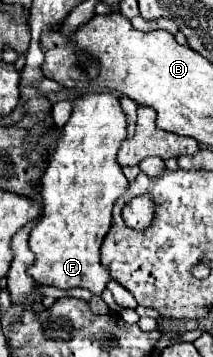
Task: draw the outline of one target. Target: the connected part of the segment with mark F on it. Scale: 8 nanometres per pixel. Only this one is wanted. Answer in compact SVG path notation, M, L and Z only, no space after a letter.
M99 92L73 100L73 114L61 128L63 136L41 178L41 222L29 236L29 248L35 254L29 272L39 286L87 288L99 296L111 280L109 270L99 262L99 248L111 226L111 208L129 184L115 160L127 136L125 128L125 114L113 94Z

